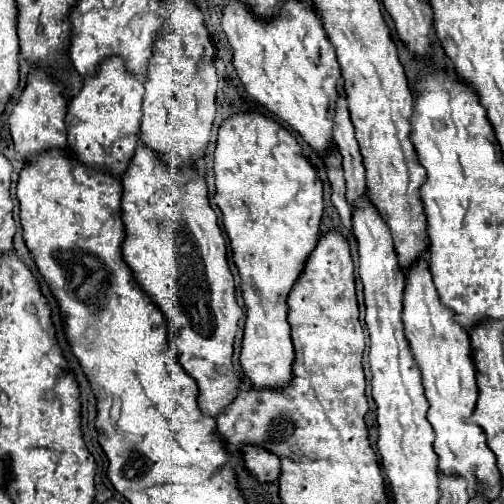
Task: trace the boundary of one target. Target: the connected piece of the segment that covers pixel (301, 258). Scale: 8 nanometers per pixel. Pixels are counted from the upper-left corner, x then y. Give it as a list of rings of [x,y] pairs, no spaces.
[[[240,111],[228,117],[218,129],[214,151],[216,195],[214,201],[222,211],[222,223],[230,237],[232,257],[240,271],[242,295],[246,303],[246,327],[242,339],[240,365],[254,387],[278,389],[292,379],[294,347],[290,325],[286,321],[286,293],[304,269],[304,263],[320,237],[320,219],[324,213],[324,183],[318,179],[310,159],[302,153],[298,139],[278,121],[254,111]]]

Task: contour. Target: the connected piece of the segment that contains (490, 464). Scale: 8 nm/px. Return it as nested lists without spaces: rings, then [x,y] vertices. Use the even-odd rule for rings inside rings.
[[[424,249],[418,261],[406,269],[402,321],[404,335],[410,343],[414,363],[422,373],[422,385],[430,403],[428,421],[432,423],[436,433],[434,451],[440,459],[438,469],[444,473],[462,475],[468,481],[470,497],[474,497],[476,493],[488,493],[490,499],[496,499],[502,489],[502,477],[496,467],[496,457],[486,445],[484,429],[476,423],[470,423],[478,399],[470,337],[468,331],[456,321],[456,313],[440,303],[438,291],[432,281],[428,257],[430,253],[428,249]]]

